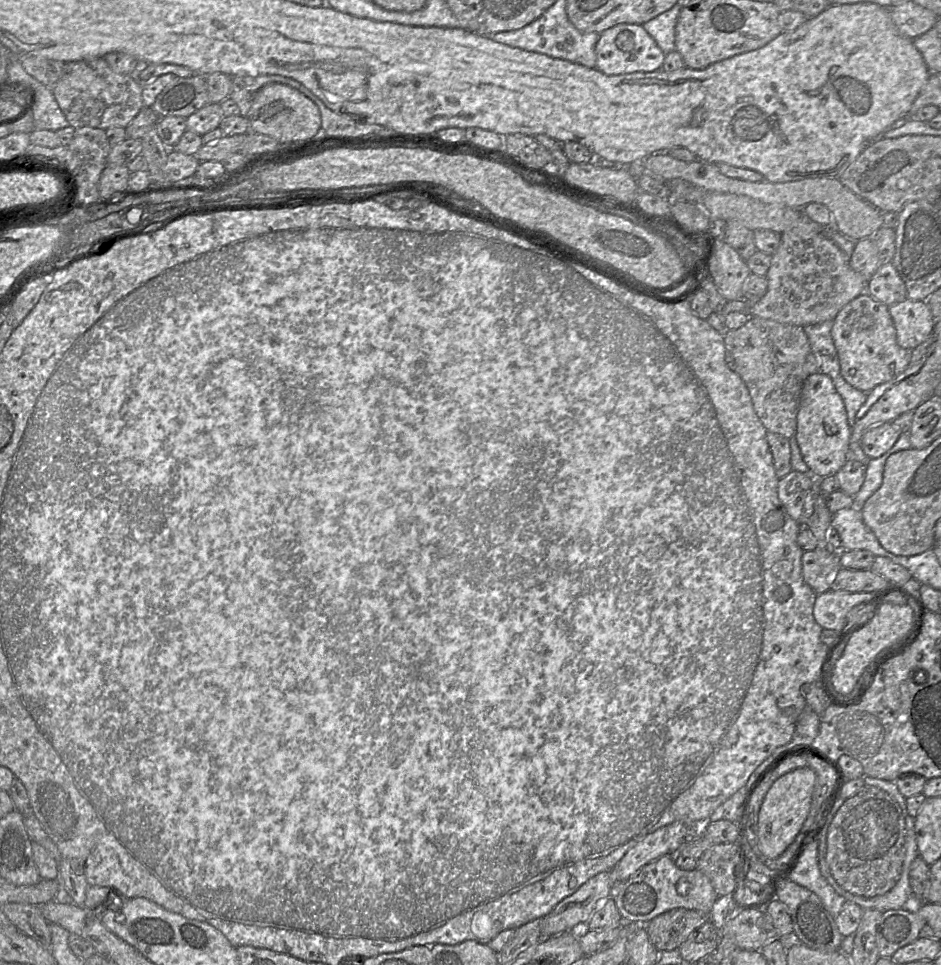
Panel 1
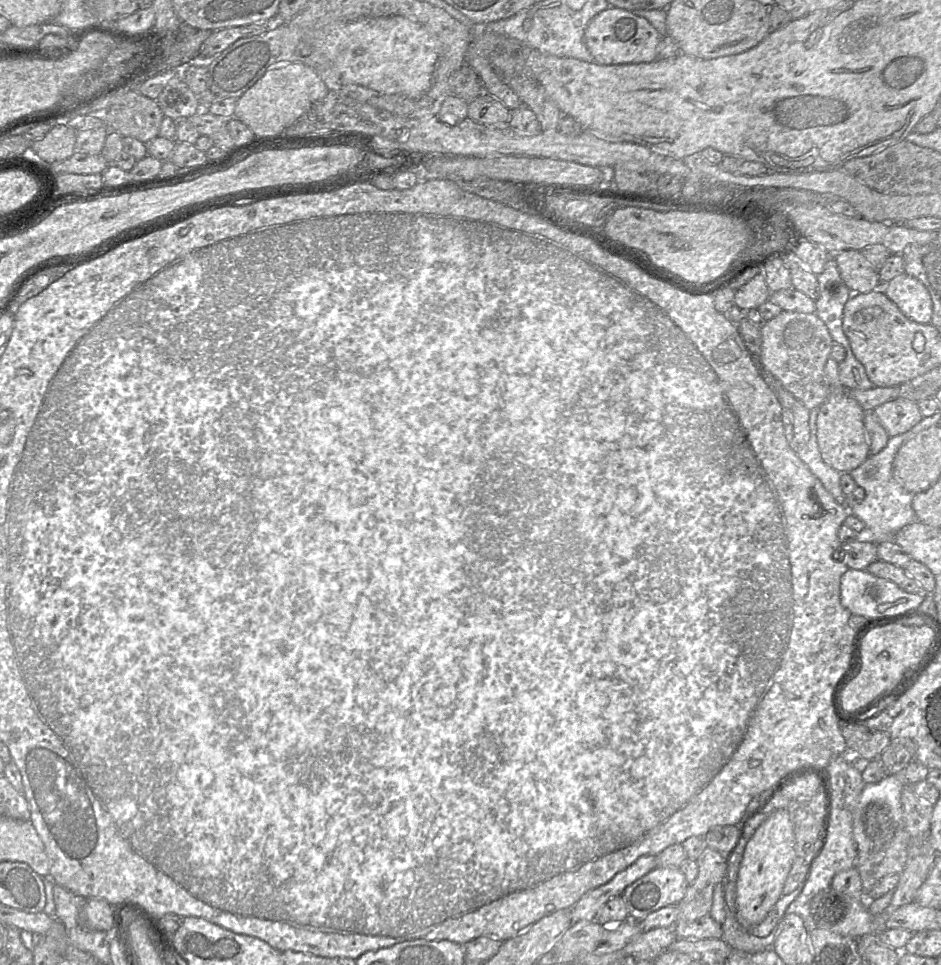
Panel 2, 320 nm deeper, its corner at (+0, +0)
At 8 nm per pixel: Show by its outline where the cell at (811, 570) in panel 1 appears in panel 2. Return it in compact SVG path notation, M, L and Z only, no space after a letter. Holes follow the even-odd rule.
M859 536L852 542L841 544L833 553L835 560L843 562L849 569L864 570L877 557L877 544L867 536Z

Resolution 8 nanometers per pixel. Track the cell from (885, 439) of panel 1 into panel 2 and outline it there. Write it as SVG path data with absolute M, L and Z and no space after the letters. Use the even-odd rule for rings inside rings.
M903 398L885 402L873 411L889 437L906 433L923 419L918 403Z

